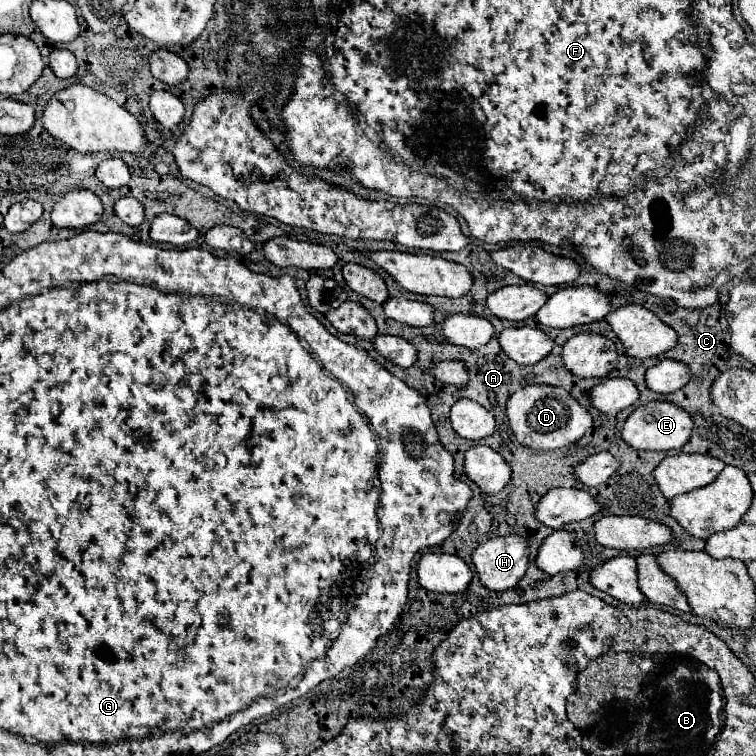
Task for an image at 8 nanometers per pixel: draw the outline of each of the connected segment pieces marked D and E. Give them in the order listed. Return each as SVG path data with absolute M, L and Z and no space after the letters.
M528 385L512 393L506 403L506 417L520 445L542 451L566 447L578 441L592 427L590 413L574 403L574 397L568 391L552 385Z
M650 401L646 405L636 407L626 423L620 429L620 437L634 449L644 449L644 451L670 451L670 449L680 449L682 445L688 443L690 433L692 433L692 419L690 415L680 409L678 405L664 403L664 401Z

